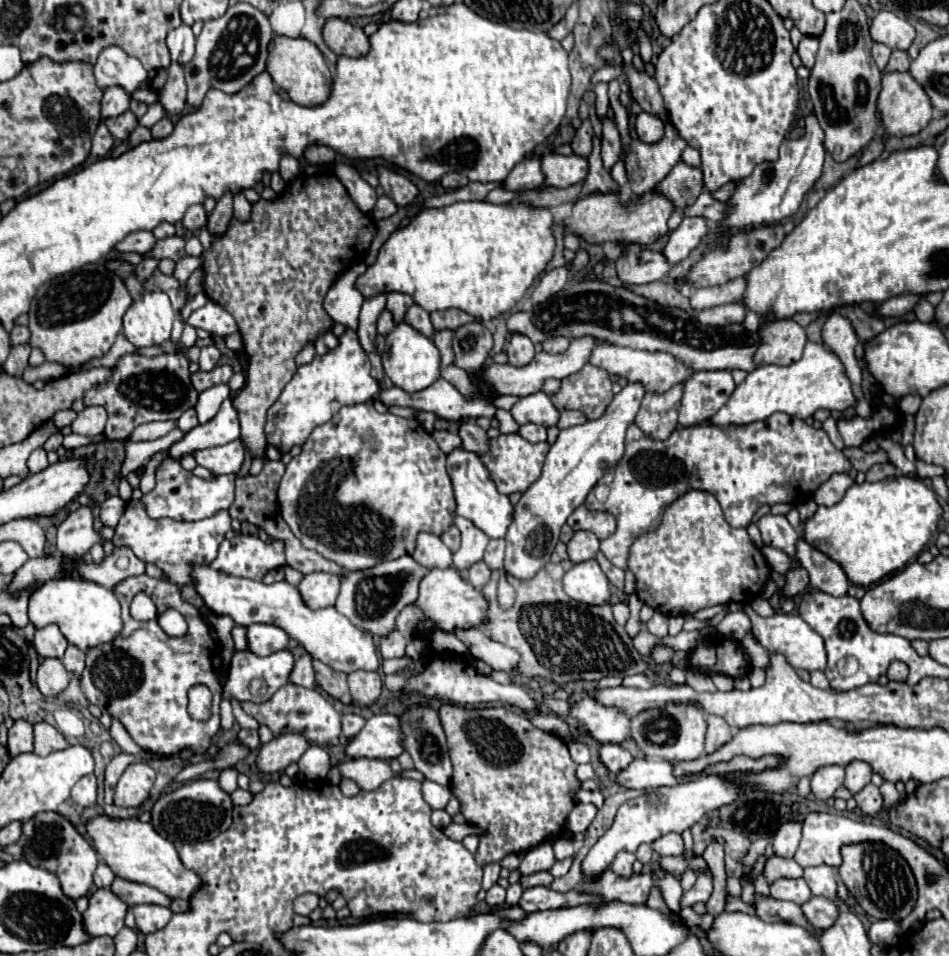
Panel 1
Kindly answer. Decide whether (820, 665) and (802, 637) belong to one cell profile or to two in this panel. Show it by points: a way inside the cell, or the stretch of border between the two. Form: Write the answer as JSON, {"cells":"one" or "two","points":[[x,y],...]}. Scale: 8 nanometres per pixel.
{"cells":"one","points":[[813,651]]}

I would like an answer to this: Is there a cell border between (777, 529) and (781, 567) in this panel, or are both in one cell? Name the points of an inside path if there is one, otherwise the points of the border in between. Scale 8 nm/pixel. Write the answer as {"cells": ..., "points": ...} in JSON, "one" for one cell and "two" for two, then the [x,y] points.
{"cells":"two","points":[[763,546],[774,547],[774,549],[783,550],[784,553],[787,553],[792,558],[792,561],[794,563]]}

